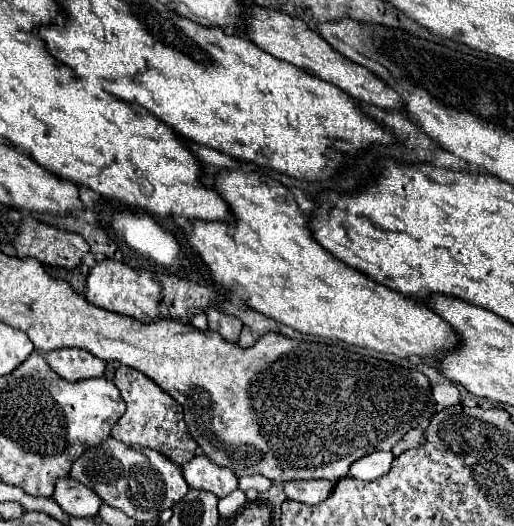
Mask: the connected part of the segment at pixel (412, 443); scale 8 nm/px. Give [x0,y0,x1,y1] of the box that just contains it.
[392,428,426,456]

